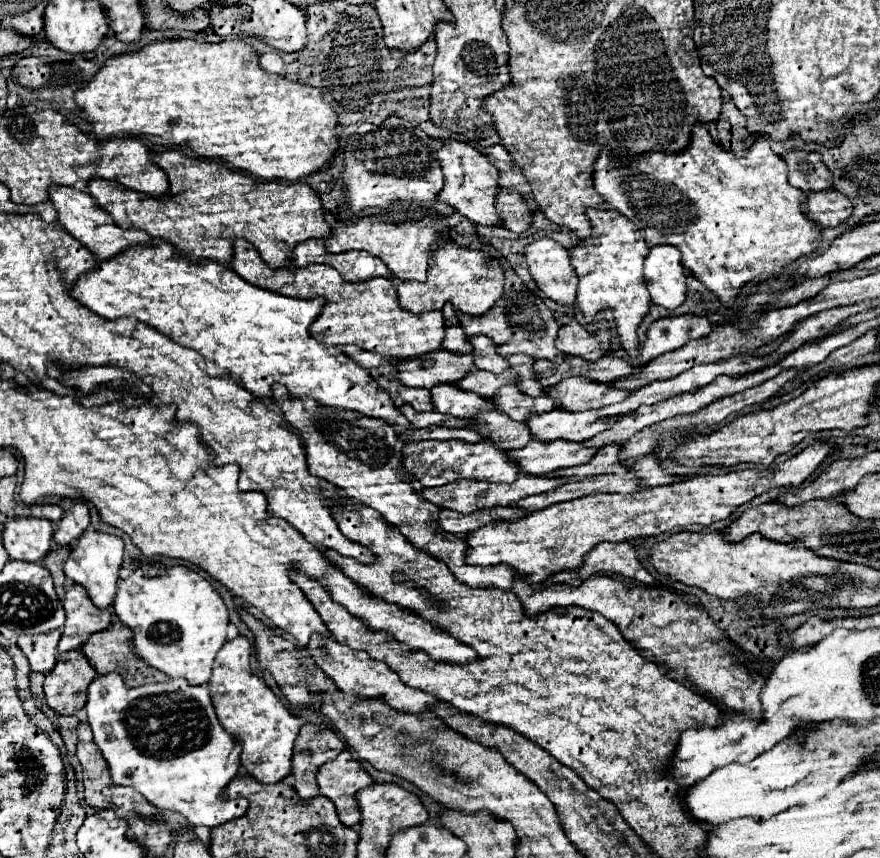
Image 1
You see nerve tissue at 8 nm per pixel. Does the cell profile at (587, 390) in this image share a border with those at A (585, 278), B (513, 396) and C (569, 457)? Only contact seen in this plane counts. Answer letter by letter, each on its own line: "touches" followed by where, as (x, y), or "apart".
A: apart
B: touches (552, 398)
C: apart

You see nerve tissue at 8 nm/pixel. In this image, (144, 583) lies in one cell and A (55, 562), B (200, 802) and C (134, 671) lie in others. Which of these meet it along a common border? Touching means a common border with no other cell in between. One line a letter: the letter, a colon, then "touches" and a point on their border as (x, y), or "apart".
A: apart
B: touches (187, 681)
C: touches (130, 643)

